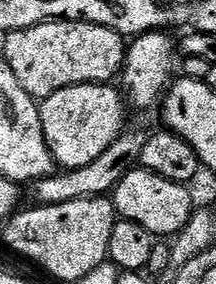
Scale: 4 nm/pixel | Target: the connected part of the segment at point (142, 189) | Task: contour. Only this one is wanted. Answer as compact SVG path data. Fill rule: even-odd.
M135 166L114 187L114 211L121 219L144 226L144 230L151 232L155 238L173 238L180 230L184 230L196 211L190 190L187 185L168 182L168 178L160 178L160 174L152 174L147 168Z

